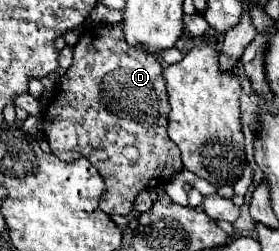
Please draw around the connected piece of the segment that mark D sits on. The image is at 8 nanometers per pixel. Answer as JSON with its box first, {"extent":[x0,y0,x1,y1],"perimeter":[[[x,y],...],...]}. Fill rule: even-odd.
{"extent":[42,25,182,215],"perimeter":[[[98,25],[82,33],[78,45],[74,47],[74,61],[70,69],[60,77],[52,103],[42,115],[44,135],[52,147],[52,153],[62,161],[76,161],[86,157],[102,175],[106,191],[100,195],[100,209],[106,215],[128,215],[136,195],[144,189],[156,189],[170,181],[170,173],[182,169],[182,159],[178,147],[166,135],[168,123],[168,95],[162,77],[162,67],[158,59],[148,55],[144,49],[132,49],[124,41],[122,25]]]}

